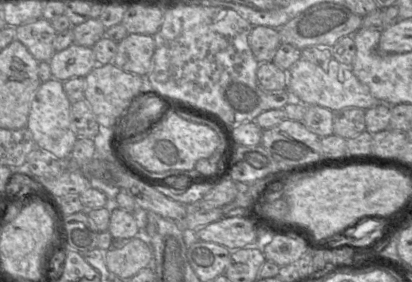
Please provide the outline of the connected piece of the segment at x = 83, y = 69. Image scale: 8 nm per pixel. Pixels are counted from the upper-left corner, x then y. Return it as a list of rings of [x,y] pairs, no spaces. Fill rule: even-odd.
[[[72,44],[56,52],[49,64],[52,77],[66,81],[73,77],[86,77],[97,66],[97,61],[92,47]]]

